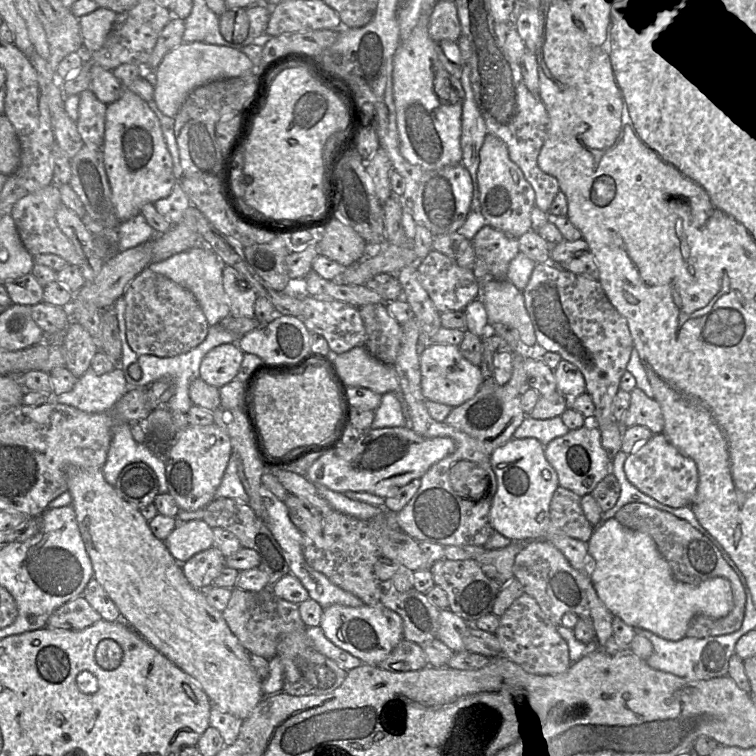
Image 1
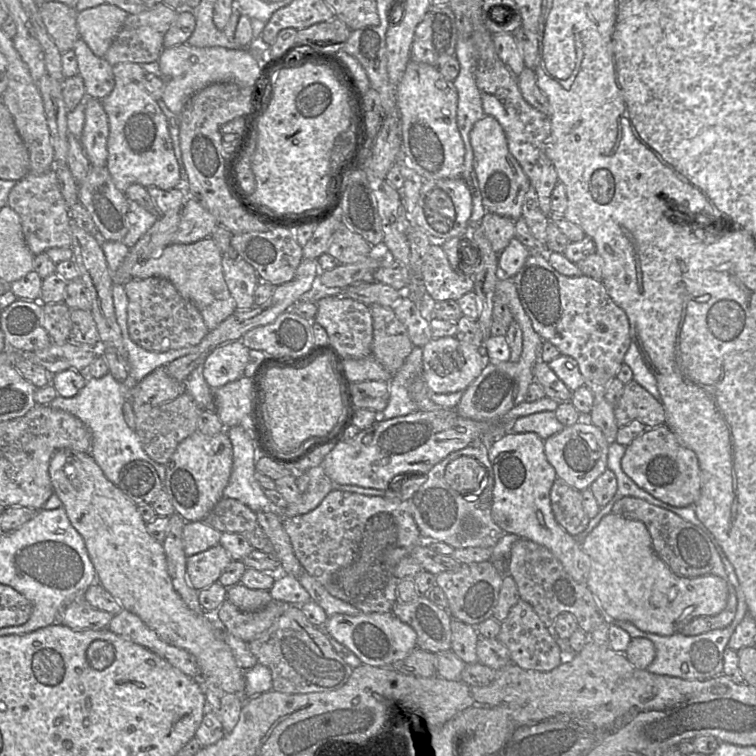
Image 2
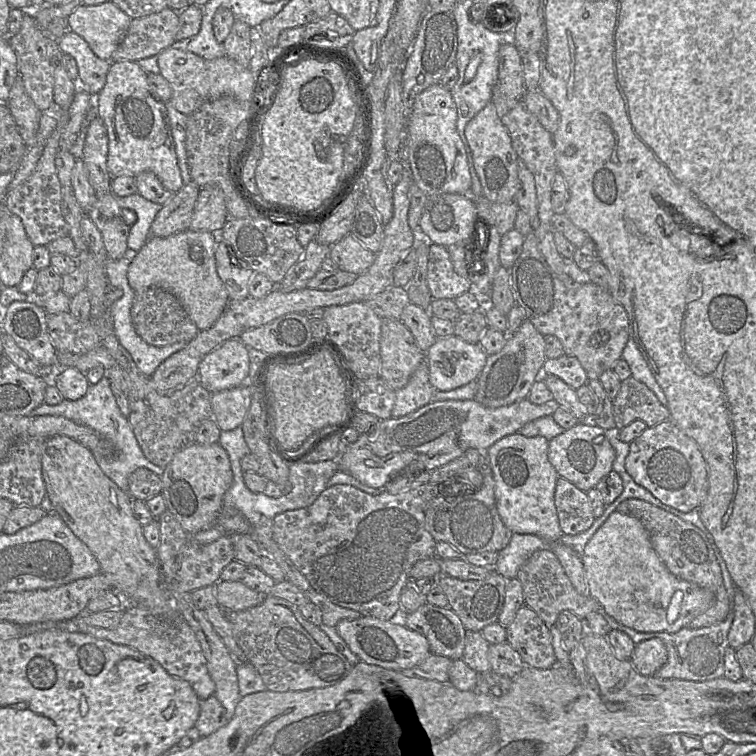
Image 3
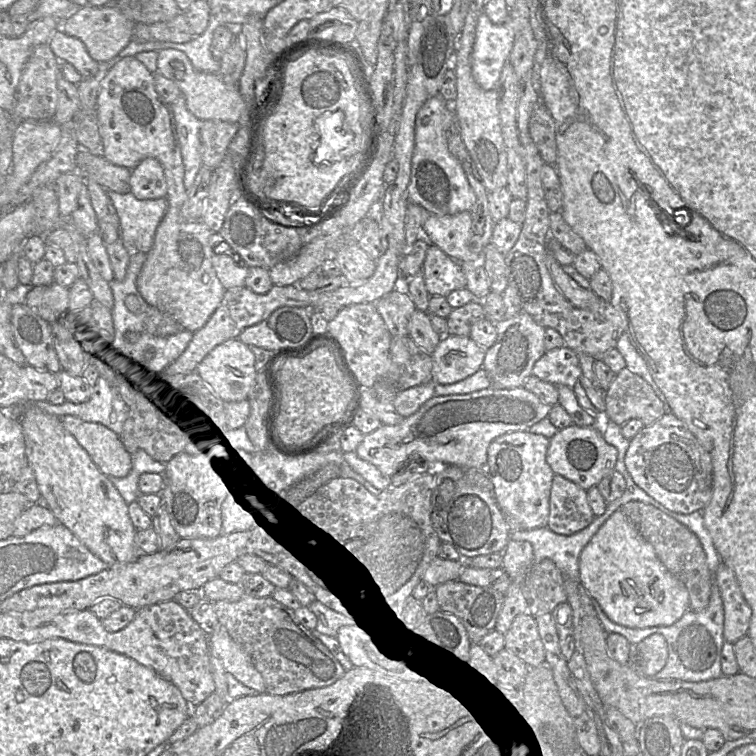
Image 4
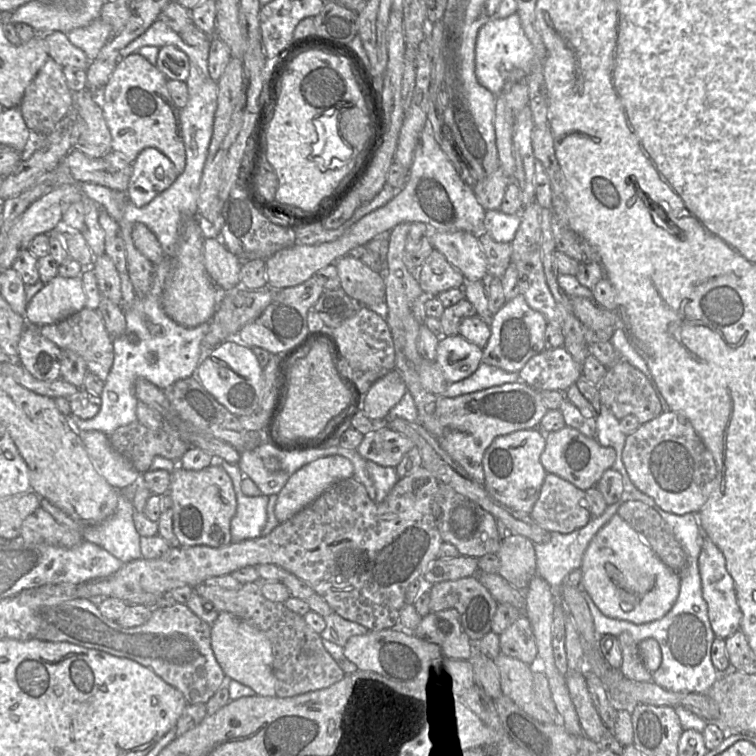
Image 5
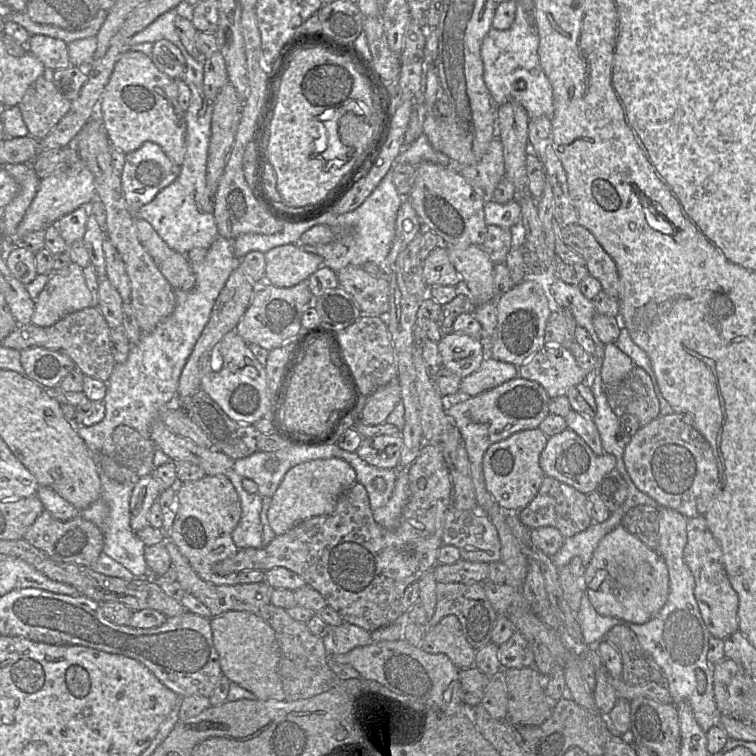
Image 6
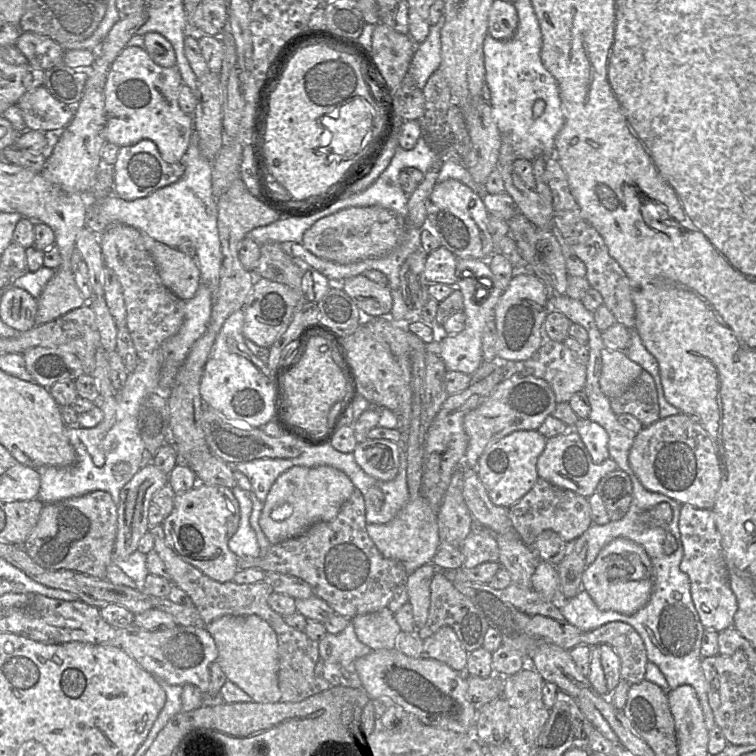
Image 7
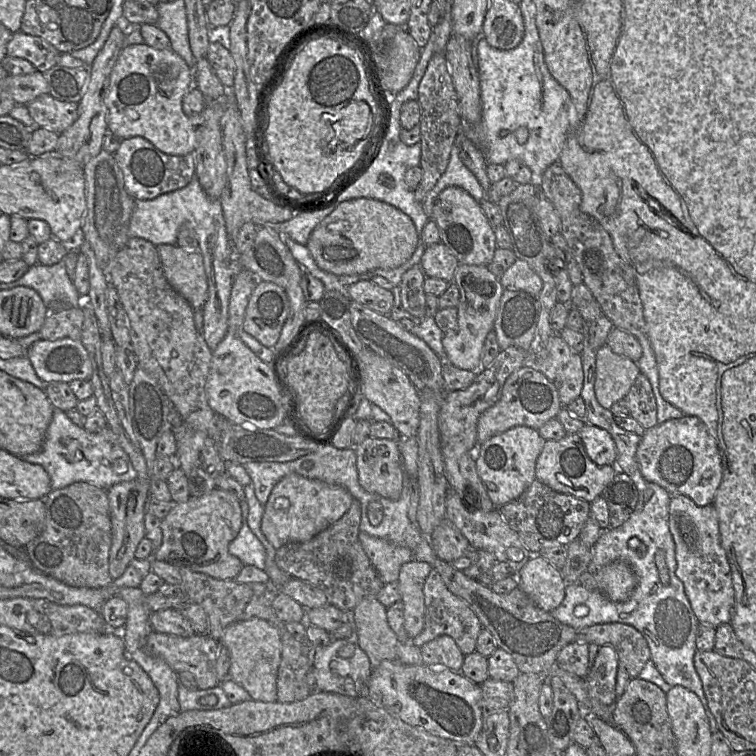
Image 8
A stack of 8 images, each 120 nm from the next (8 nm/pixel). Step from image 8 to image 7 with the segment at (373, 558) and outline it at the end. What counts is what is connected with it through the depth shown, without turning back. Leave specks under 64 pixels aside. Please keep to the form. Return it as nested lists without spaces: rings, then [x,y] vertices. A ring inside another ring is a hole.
[[[420,495],[415,499],[409,499],[390,522],[367,523],[366,530],[379,552],[386,558],[400,561],[408,574],[425,564],[432,563],[436,552],[442,547],[438,533],[437,510]]]

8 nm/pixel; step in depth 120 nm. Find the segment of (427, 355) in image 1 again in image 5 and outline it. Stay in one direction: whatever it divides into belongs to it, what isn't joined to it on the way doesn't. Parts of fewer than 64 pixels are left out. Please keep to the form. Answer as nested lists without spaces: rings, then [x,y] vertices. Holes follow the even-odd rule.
[[[460,334],[441,336],[436,348],[436,362],[448,383],[463,380],[482,363],[483,348]]]

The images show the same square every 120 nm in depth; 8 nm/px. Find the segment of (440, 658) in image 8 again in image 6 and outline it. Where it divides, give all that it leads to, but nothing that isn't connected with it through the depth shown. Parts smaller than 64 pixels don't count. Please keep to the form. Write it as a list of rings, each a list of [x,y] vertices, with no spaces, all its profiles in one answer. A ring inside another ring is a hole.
[[[448,615],[427,629],[420,648],[430,654],[445,654],[458,669],[473,667],[475,663],[476,650],[466,640],[455,615]]]

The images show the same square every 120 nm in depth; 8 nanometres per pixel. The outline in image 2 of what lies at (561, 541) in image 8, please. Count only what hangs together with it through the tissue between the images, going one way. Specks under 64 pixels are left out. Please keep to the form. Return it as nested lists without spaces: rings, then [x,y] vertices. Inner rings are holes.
[[[556,478],[550,500],[556,521],[568,534],[575,537],[586,529],[590,518],[583,507],[580,491]]]

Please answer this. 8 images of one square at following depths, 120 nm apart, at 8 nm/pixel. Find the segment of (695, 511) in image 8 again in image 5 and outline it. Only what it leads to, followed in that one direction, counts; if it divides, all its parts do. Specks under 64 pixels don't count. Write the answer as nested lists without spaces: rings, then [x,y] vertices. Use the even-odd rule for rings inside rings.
[[[708,537],[703,538],[698,558],[698,569],[701,577],[702,596],[707,603],[708,617],[715,637],[726,639],[740,630],[742,611],[737,601],[734,581],[726,569],[723,553]]]

